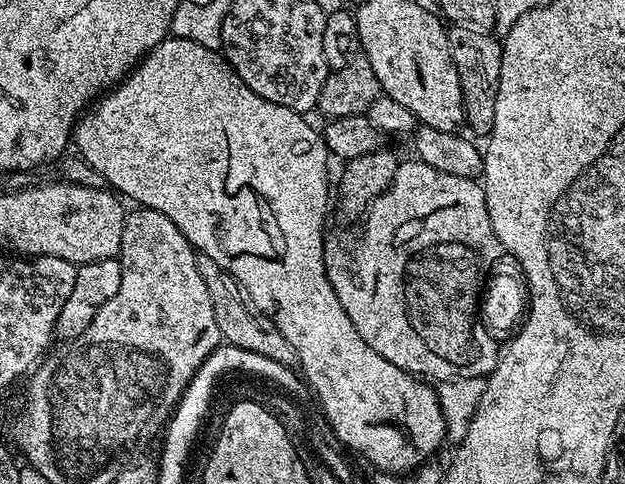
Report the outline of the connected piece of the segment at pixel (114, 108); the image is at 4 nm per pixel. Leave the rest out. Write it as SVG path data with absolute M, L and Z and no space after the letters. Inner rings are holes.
M168 38L162 40L156 48L147 53L136 68L128 74L127 79L119 81L114 88L100 96L79 117L79 122L73 129L73 148L75 144L74 151L86 160L90 168L97 170L97 174L104 176L108 185L120 197L126 198L128 201L130 201L129 199L139 200L135 202L142 207L152 208L165 214L165 218L169 218L169 222L173 222L173 226L177 226L177 230L181 230L181 234L185 234L185 238L196 252L209 254L209 258L213 258L213 262L217 262L217 266L221 266L221 270L228 272L238 282L250 307L271 320L273 326L277 326L277 330L281 330L285 342L289 342L289 346L293 346L298 371L313 396L319 399L319 404L323 407L323 412L327 415L327 420L331 423L331 428L341 443L348 444L355 452L368 452L371 456L390 454L390 446L383 444L386 440L411 440L412 446L417 451L435 452L447 440L447 427L439 405L438 391L426 379L412 376L411 373L401 370L401 366L393 366L393 362L385 362L385 358L381 358L381 354L377 354L377 350L373 350L373 346L369 346L369 342L365 342L365 338L361 338L361 334L357 334L357 326L353 326L353 322L349 322L349 314L345 314L327 277L323 257L325 243L323 227L327 224L327 160L329 161L329 153L320 129L314 128L307 119L306 115L289 110L285 106L277 106L277 102L265 102L265 98L261 98L261 94L253 94L253 90L249 90L249 86L245 86L245 82L241 82L239 75L231 69L231 63L223 59L216 49L206 48L197 42Z

